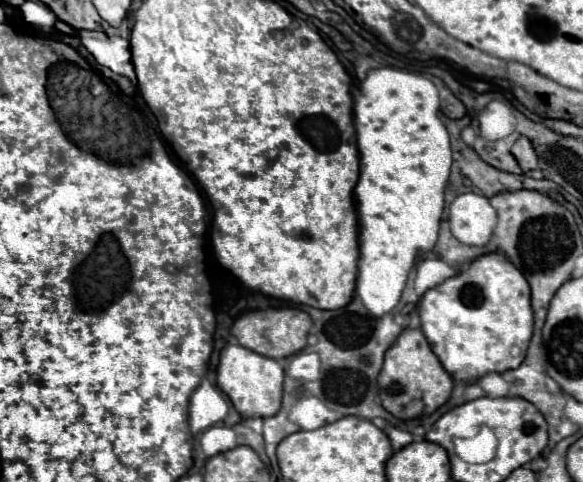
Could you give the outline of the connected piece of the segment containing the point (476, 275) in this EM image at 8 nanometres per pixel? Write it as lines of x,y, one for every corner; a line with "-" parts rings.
500,251
480,255
468,265
468,269
428,289
418,303
418,313
422,321
422,331
432,351
436,353
436,357
440,359
440,363
452,375
454,381
480,379
490,371
516,369
526,357
526,349
534,329
530,285
522,271
516,269
516,265
508,261
508,257

